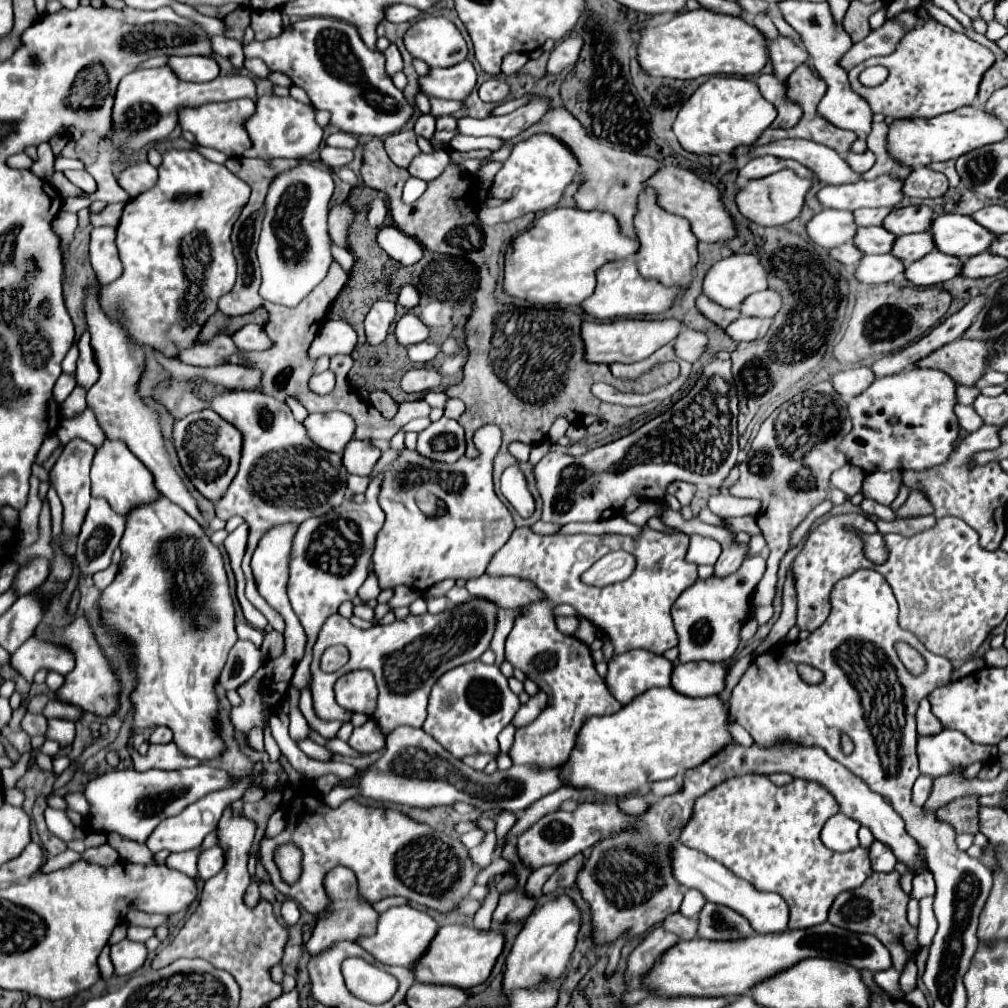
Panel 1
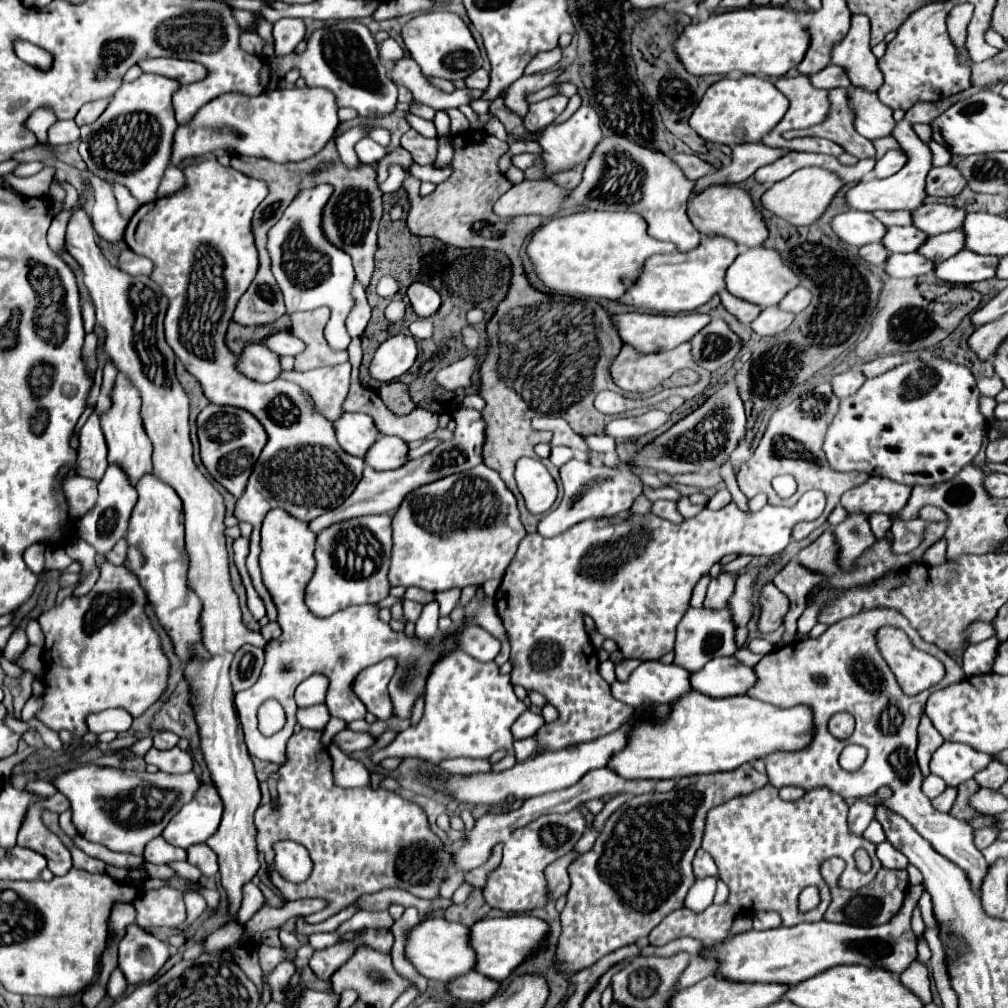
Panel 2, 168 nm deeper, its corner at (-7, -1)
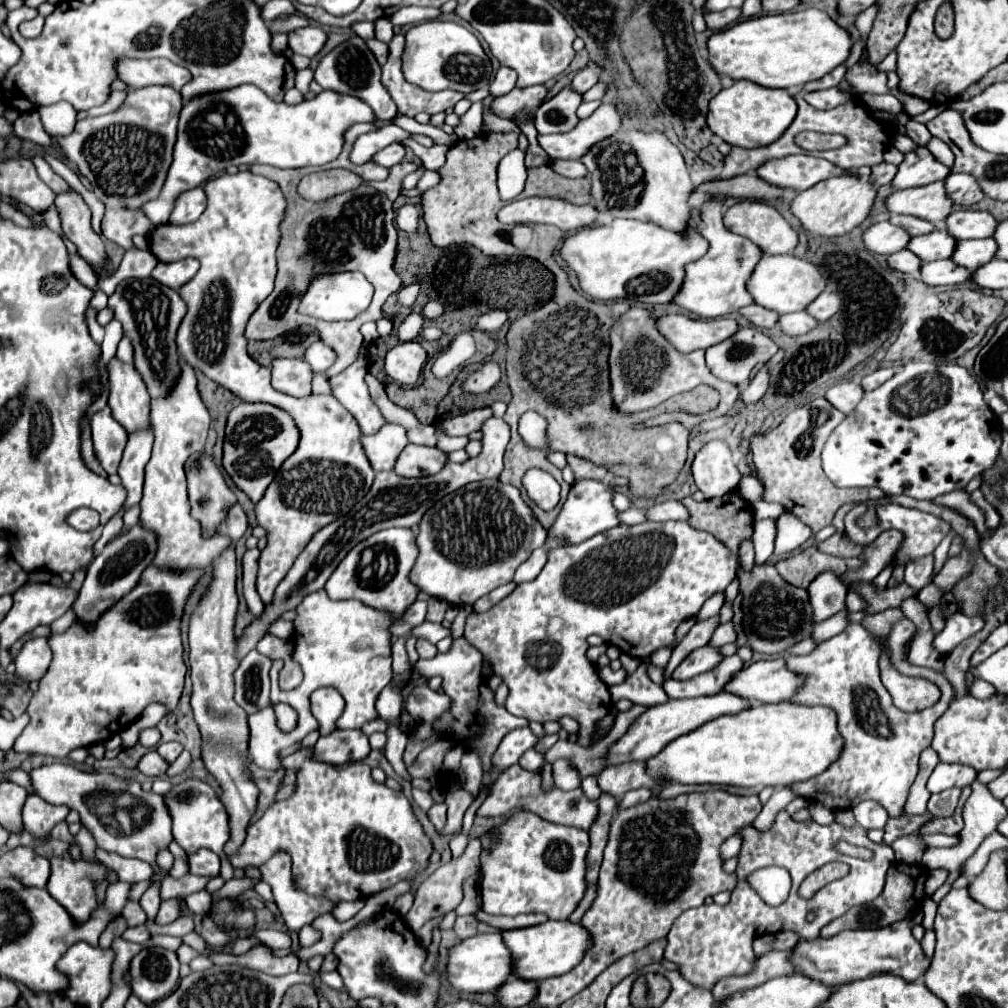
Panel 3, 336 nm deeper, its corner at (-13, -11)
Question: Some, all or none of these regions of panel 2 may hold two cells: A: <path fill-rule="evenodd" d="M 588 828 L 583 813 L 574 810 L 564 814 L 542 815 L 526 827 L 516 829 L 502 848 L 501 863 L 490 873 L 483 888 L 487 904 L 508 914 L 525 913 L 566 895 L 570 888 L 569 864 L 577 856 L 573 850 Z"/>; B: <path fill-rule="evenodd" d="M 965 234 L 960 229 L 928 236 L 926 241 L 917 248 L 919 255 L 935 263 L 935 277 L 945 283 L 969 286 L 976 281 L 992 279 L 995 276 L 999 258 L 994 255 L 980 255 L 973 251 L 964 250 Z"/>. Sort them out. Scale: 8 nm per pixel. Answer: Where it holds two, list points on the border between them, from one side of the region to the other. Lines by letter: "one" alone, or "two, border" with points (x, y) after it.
A: two, border (572, 851), (557, 858), (543, 871), (548, 901)
B: two, border (963, 250), (956, 252), (935, 265)

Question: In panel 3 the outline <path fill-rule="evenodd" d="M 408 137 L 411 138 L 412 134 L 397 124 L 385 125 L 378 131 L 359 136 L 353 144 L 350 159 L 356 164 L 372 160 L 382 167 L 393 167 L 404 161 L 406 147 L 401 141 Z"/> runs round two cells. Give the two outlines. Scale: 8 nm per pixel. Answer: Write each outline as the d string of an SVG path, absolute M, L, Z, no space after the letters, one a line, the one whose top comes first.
M397 124L385 125L378 131L364 133L359 136L353 144L350 159L353 163L363 164L383 150L387 145L395 142L401 142L403 139L412 137L412 134L397 126Z
M395 142L384 147L372 158L376 164L385 168L393 167L404 161L406 147L401 142Z

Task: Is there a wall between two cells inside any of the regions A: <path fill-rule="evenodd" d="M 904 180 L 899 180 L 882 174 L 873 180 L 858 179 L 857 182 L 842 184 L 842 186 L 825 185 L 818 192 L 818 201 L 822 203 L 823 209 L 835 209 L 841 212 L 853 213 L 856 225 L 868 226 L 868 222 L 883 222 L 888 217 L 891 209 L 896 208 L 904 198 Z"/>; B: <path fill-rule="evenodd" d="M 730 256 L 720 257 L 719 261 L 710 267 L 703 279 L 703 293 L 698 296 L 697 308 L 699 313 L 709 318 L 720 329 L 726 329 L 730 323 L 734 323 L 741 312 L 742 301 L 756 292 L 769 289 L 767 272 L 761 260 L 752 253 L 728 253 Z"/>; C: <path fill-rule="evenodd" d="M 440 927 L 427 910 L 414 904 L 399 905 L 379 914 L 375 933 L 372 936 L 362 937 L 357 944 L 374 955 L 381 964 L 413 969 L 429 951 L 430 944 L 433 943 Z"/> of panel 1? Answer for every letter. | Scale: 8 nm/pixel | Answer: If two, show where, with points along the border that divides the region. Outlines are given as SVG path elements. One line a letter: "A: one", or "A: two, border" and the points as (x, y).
A: two, border (891, 208), (884, 206), (860, 207), (852, 212)
B: two, border (703, 293), (724, 307), (738, 309)
C: one

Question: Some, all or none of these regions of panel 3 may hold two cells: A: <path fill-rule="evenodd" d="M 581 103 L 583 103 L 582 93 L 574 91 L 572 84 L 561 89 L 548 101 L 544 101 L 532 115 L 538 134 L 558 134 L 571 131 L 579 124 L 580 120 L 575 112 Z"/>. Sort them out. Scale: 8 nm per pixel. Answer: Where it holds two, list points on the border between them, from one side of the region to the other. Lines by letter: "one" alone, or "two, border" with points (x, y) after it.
A: one

